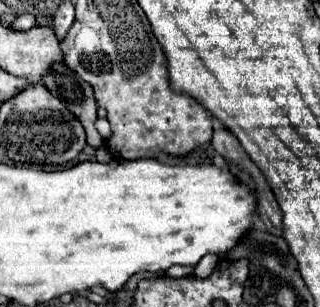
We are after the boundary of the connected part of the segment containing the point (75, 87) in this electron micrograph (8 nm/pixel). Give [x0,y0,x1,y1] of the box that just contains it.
[41,62,103,150]

